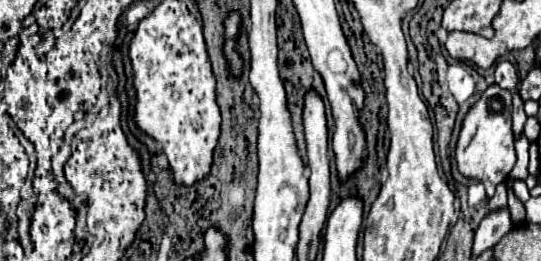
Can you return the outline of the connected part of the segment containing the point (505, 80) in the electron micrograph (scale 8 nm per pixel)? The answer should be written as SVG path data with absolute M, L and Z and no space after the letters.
M500 62L500 64L496 66L494 78L496 78L496 84L498 84L500 88L506 88L506 90L514 90L516 84L518 84L516 70L514 70L514 66L512 66L510 62Z

